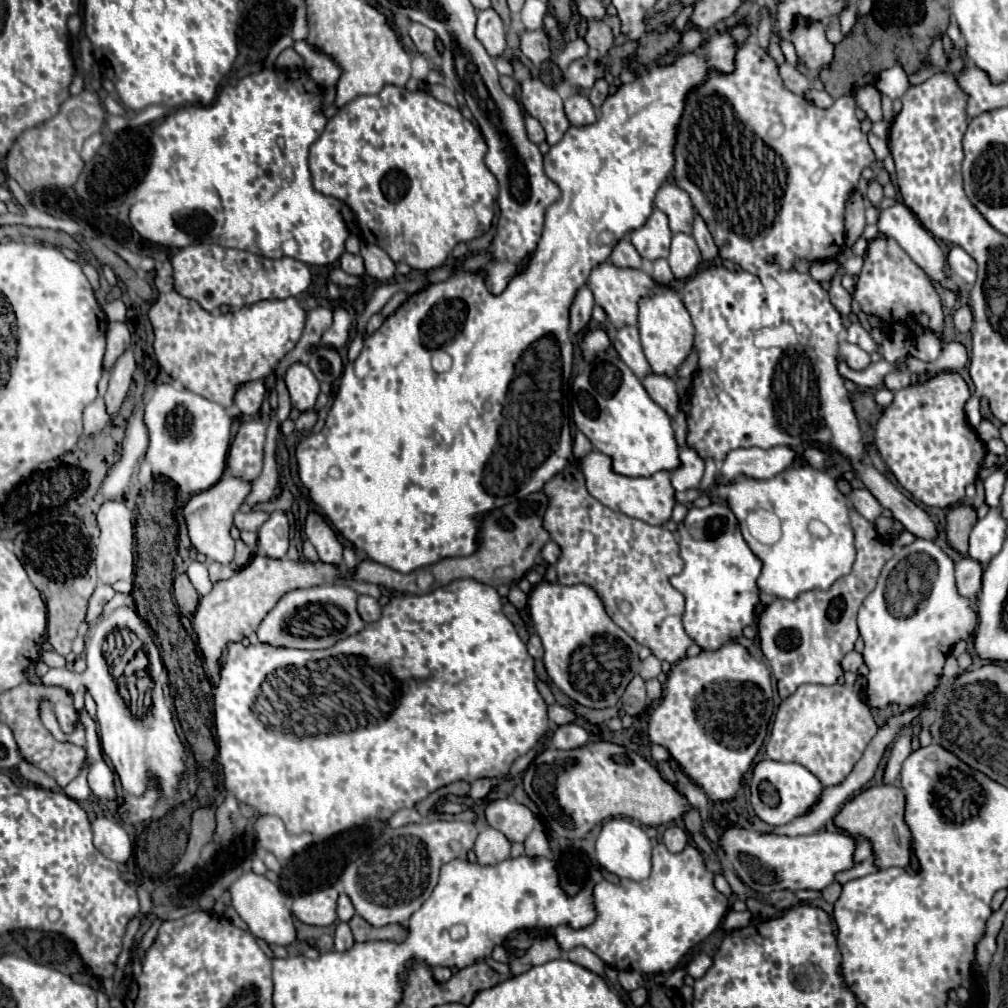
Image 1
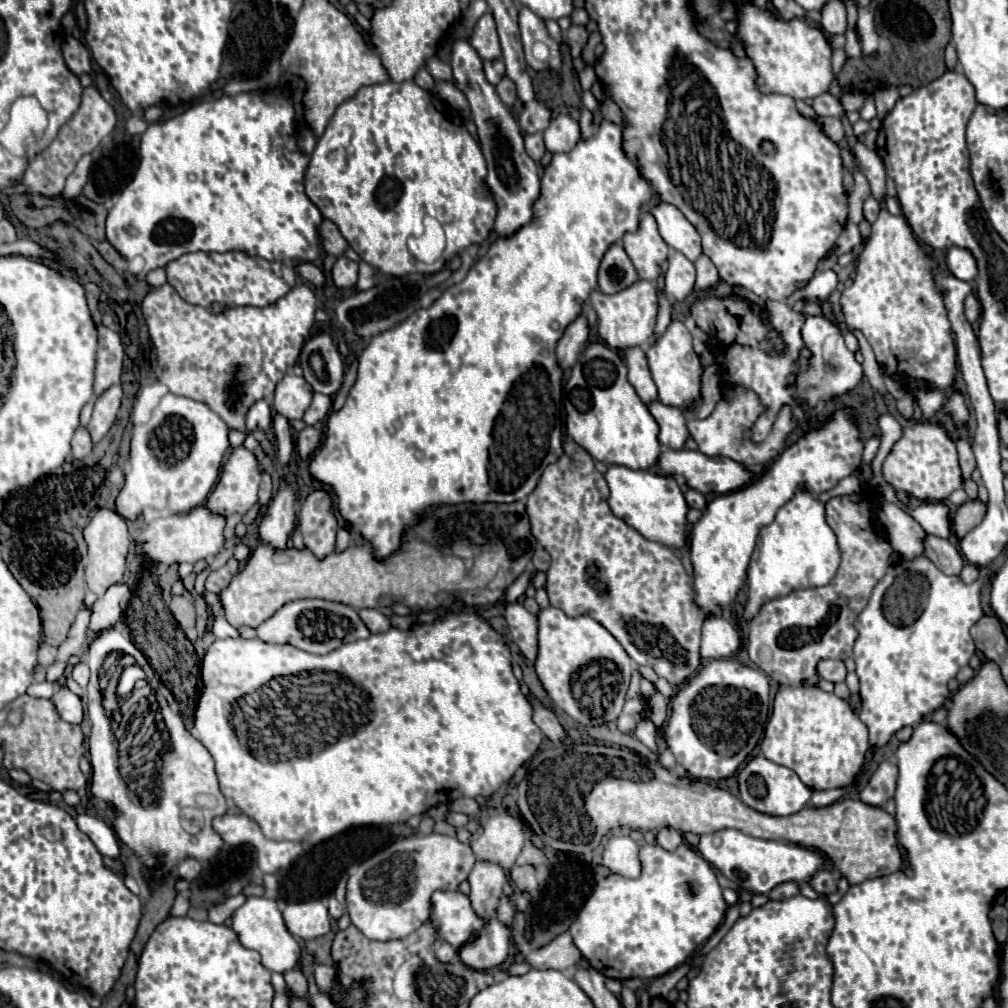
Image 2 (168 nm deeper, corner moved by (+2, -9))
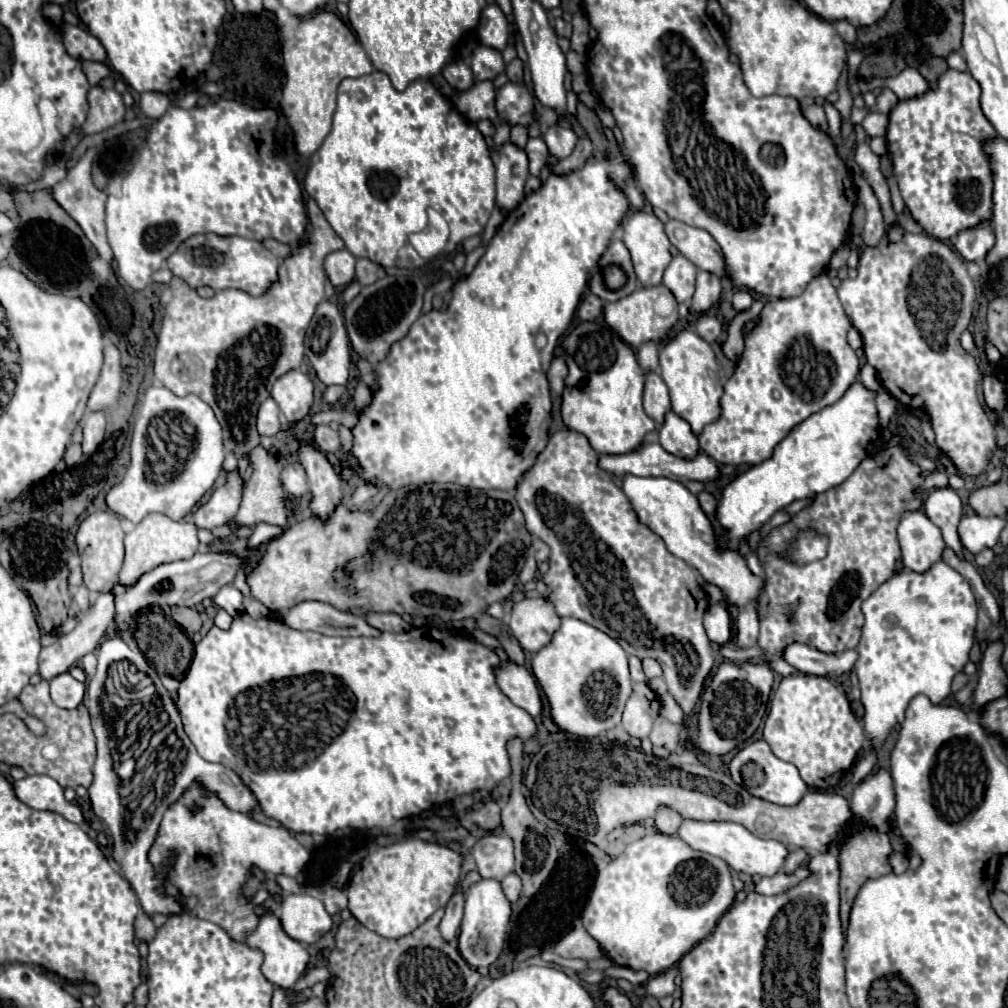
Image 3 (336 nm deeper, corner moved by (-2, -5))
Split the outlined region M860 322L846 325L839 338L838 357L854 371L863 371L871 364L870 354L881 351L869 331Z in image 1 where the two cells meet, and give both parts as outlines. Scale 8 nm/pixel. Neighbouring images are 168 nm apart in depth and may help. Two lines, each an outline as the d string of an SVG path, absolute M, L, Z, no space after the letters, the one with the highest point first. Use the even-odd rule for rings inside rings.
M860 322L846 325L843 333L845 340L848 340L849 343L858 345L869 354L875 351L881 351L881 345L874 341L872 335L870 335L871 333L866 331L862 325L863 324Z
M844 336L839 338L838 357L854 371L863 371L871 364L870 354L858 345L849 343Z

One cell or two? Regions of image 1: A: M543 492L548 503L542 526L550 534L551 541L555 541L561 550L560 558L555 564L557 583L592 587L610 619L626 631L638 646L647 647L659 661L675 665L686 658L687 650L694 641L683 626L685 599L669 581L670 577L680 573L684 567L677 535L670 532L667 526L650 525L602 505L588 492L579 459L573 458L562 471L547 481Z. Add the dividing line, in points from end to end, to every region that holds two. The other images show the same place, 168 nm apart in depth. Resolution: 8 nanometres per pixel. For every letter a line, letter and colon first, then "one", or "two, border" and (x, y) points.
A: one

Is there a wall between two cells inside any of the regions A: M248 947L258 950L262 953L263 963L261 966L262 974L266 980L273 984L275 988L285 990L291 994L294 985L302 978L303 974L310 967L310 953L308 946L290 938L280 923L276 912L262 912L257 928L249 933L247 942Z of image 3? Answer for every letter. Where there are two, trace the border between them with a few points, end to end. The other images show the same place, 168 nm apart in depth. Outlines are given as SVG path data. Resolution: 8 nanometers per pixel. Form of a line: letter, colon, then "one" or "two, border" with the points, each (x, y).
A: one

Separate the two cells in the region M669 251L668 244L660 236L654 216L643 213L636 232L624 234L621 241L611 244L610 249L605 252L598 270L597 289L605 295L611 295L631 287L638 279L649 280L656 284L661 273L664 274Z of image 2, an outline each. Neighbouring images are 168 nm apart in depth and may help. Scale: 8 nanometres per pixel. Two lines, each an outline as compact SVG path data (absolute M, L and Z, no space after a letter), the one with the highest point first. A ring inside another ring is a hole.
M643 213L636 232L624 234L621 241L639 279L656 284L661 273L664 274L670 248L660 236L654 216Z
M622 241L611 244L600 261L597 289L605 295L616 294L631 287L638 279L638 272L628 253L624 251Z

